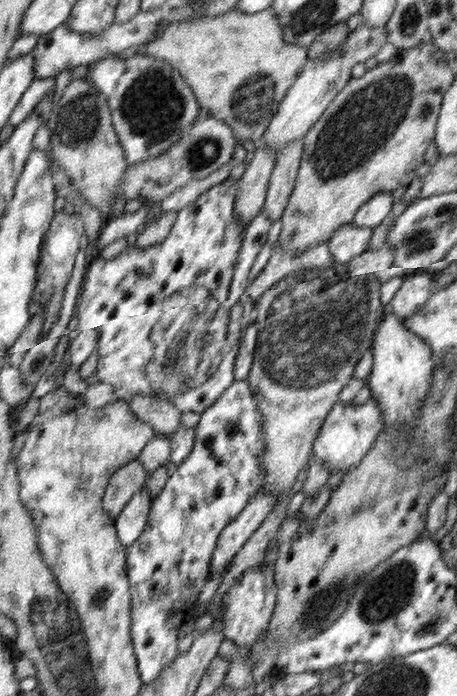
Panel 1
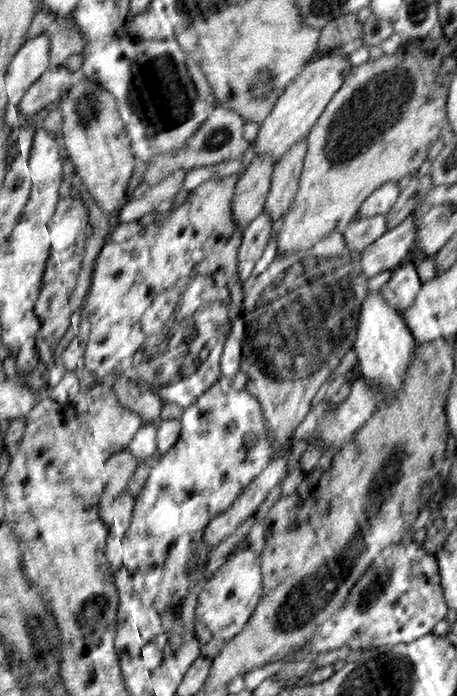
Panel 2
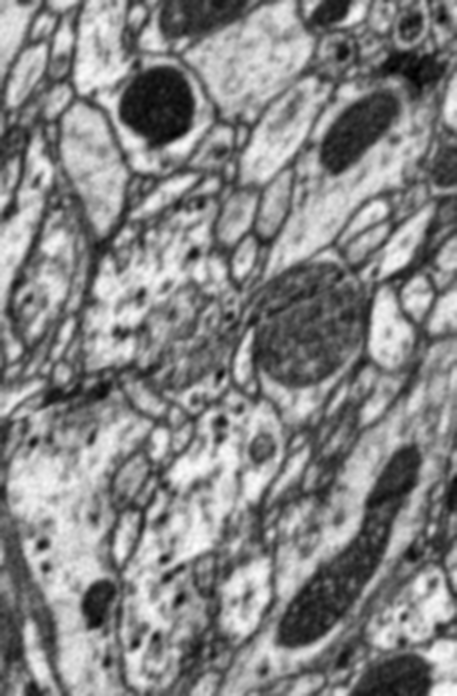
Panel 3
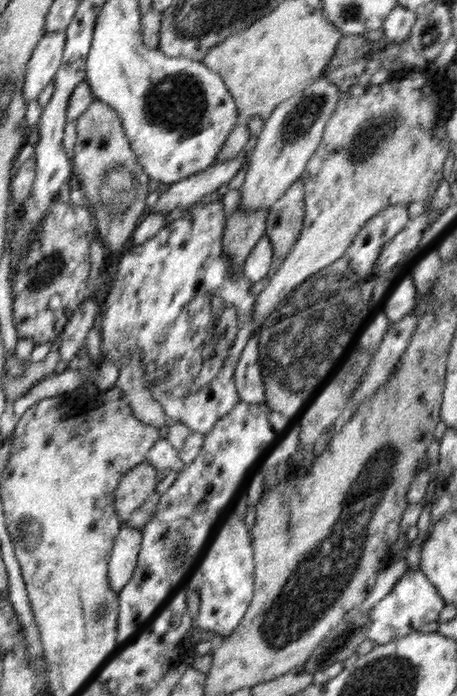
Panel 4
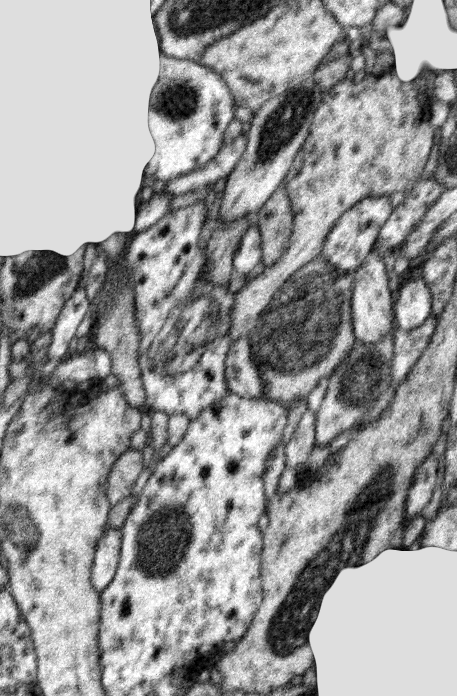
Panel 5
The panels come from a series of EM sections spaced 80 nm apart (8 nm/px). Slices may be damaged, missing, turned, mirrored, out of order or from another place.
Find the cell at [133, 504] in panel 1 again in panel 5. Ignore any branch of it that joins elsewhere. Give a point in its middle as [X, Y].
[108, 556]

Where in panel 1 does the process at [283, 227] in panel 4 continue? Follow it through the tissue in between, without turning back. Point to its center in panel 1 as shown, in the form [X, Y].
[286, 170]

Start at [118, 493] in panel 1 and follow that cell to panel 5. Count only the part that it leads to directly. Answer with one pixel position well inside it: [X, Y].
[130, 465]

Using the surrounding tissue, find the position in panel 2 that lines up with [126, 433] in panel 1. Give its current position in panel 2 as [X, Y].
[112, 426]

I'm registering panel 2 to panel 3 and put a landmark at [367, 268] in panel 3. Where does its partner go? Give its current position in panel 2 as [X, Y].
[373, 255]

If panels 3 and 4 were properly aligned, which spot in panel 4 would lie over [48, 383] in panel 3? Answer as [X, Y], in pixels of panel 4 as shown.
[62, 384]

